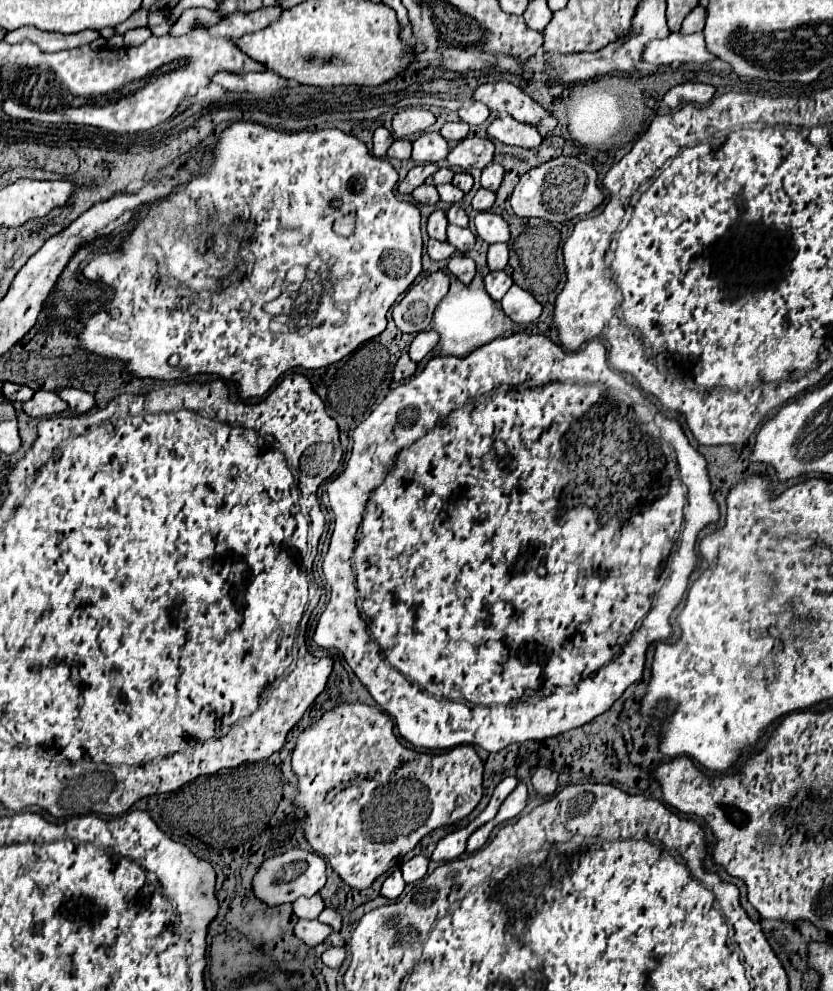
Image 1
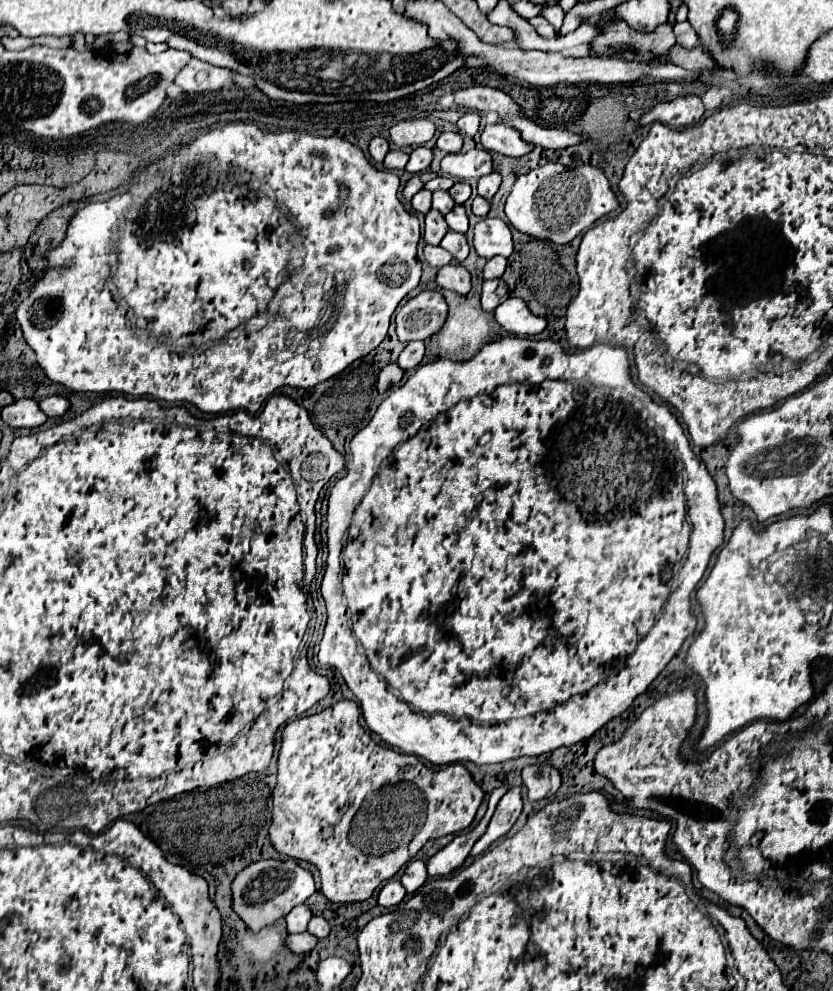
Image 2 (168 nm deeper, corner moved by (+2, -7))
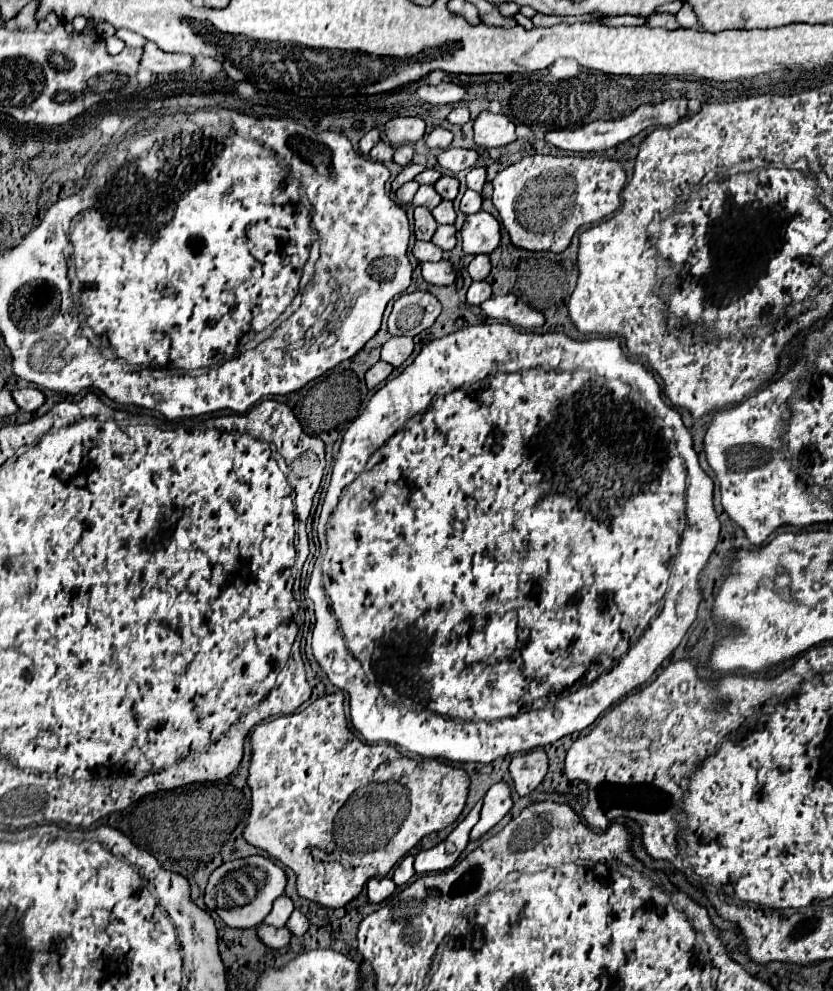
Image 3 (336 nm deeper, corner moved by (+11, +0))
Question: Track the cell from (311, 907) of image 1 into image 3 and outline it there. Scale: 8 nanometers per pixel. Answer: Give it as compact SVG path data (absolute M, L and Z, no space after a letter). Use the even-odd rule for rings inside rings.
M279 896L275 902L273 902L273 910L267 914L267 918L263 920L263 924L269 924L269 926L275 926L275 928L283 928L291 916L291 912L295 910L291 898L287 896Z

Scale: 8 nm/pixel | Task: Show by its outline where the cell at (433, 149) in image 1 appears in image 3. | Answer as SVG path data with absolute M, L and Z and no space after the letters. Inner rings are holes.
M405 144L405 146L399 146L395 150L395 156L393 156L393 162L397 162L399 166L407 166L411 164L411 158L415 154L415 148L411 144Z

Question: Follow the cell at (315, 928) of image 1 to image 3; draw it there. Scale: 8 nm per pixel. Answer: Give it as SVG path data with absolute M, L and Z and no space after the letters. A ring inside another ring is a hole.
M259 926L259 938L263 940L265 946L269 948L285 948L291 942L291 932L289 928L273 928L273 926Z

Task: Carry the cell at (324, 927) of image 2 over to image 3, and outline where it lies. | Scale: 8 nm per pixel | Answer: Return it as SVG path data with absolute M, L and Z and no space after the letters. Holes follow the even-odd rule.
M295 910L295 912L291 914L287 926L289 926L289 930L293 932L293 936L303 936L303 934L309 930L309 920L307 920L307 916L305 916L303 912Z

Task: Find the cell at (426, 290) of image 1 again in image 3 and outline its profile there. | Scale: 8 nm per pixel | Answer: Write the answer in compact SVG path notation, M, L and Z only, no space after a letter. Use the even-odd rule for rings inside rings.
M411 292L395 300L389 314L389 332L393 336L417 336L439 316L441 304L431 292Z

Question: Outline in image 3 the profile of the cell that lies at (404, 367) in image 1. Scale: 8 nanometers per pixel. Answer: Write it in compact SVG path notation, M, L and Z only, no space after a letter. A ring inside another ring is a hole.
M379 360L377 364L373 364L373 366L367 370L367 374L365 374L365 378L367 378L367 388L375 388L377 384L385 382L391 372L393 372L393 366L389 366L389 364L383 362L383 360Z

